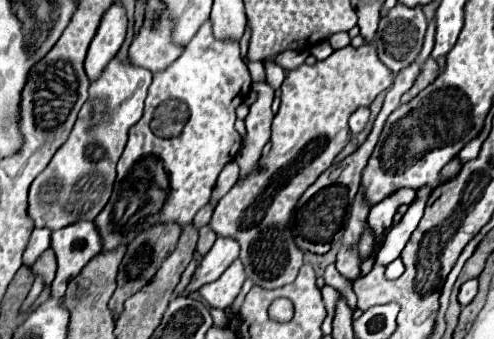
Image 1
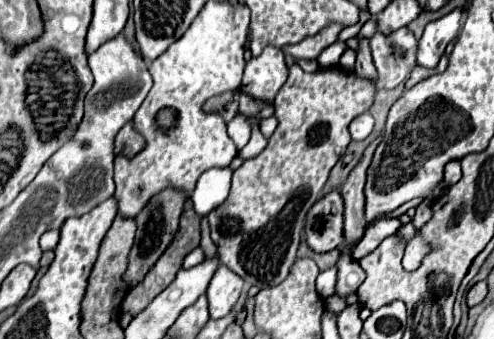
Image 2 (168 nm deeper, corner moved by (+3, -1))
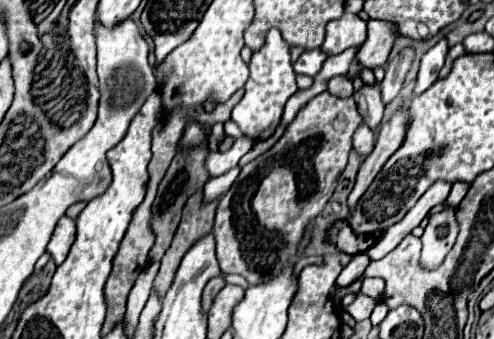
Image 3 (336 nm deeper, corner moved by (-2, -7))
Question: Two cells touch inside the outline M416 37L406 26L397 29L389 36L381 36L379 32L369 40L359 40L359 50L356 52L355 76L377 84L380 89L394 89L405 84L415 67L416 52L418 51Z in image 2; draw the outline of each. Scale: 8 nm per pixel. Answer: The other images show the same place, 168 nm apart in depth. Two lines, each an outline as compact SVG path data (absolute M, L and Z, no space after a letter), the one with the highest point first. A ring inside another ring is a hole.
M406 26L389 36L375 32L369 47L378 72L377 88L391 90L405 84L415 67L418 42Z
M359 40L359 50L356 52L355 76L362 80L369 80L371 84L377 84L378 72L373 62L369 40Z

